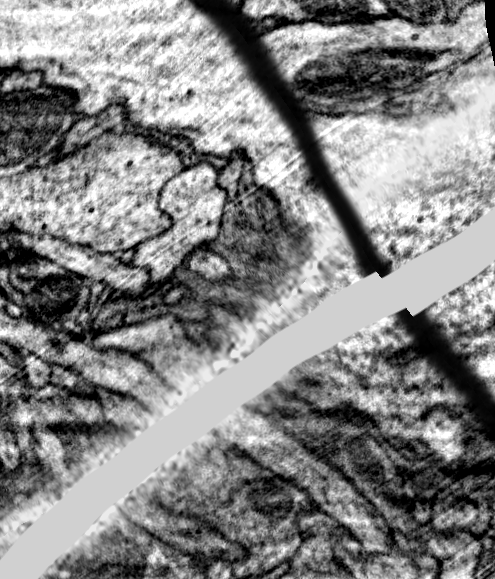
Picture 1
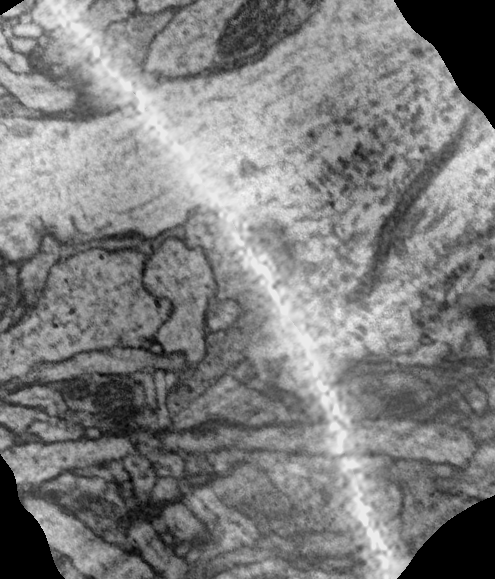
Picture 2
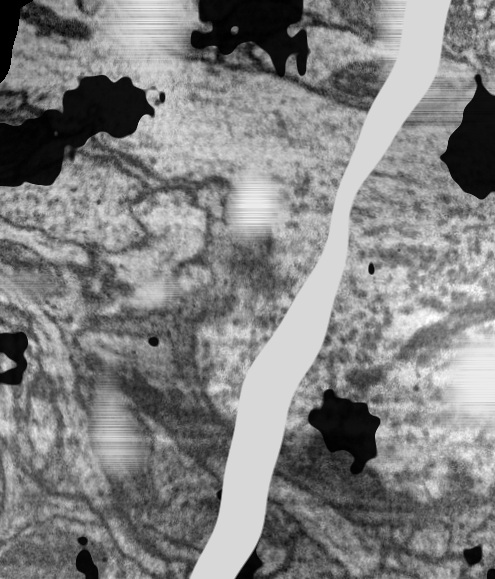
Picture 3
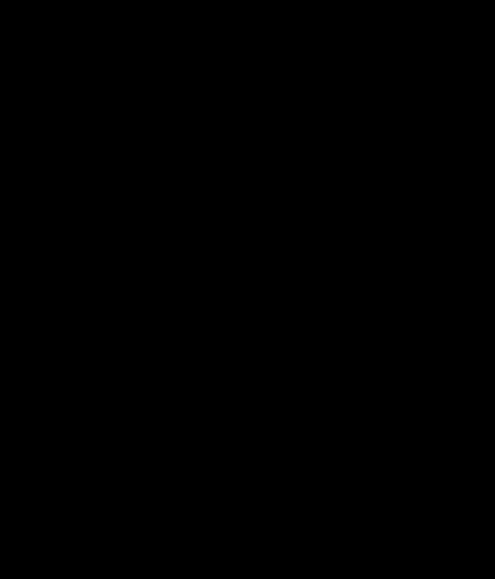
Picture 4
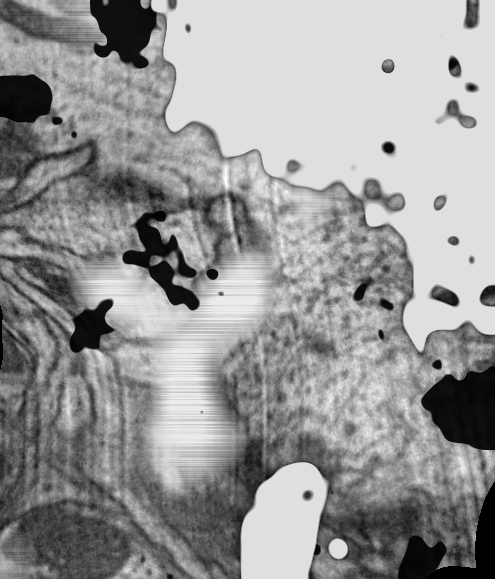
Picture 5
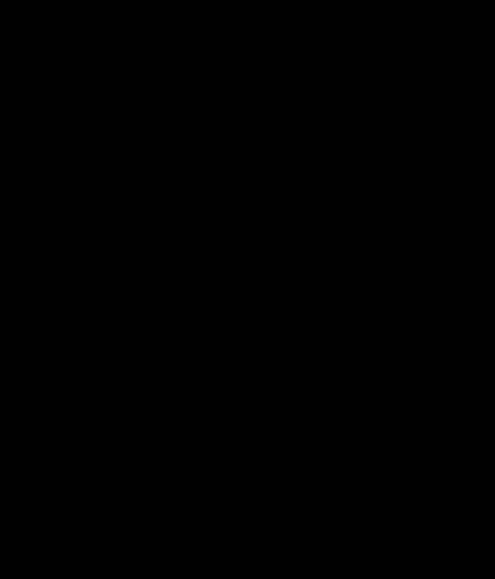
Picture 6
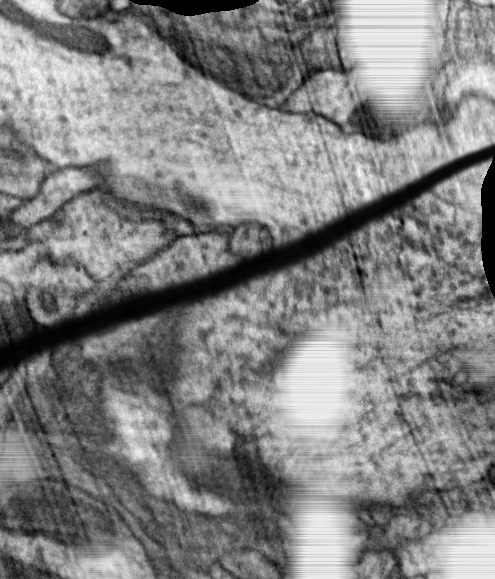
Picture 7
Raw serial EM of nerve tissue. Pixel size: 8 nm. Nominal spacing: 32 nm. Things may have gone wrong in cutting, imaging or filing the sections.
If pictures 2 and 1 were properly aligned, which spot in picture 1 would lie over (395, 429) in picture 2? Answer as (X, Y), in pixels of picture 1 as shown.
(338, 488)

